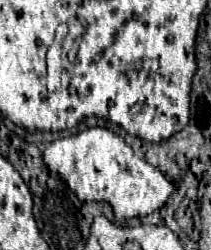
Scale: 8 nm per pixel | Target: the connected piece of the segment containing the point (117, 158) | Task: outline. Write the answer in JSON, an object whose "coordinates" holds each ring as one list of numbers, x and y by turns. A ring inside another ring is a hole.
{"coordinates":[[93,126,93,128,87,128,79,134,65,136,65,138,59,138,59,140,51,142,43,150,43,160,45,160,45,166,47,166,49,174,67,182,67,186,77,194,77,198,81,202,107,202,113,208,115,220,147,216,147,214,159,210,167,202,171,192,175,190,171,180,167,176,163,176,157,168,147,164,145,160,137,158,119,134,115,134,111,130,105,130,105,128,99,128,99,126]]}

